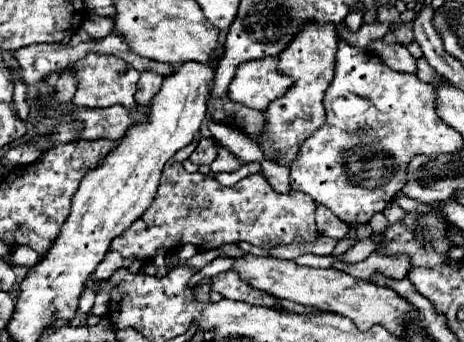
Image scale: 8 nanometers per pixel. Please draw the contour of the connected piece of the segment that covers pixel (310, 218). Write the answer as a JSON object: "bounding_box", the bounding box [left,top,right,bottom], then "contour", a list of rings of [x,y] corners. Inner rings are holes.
{"bounding_box":[109,158,320,261],"contour":[[[172,158],[162,171],[152,205],[144,211],[140,219],[112,241],[109,249],[118,251],[124,259],[130,259],[130,261],[148,261],[148,259],[154,259],[160,249],[170,253],[180,243],[192,243],[204,251],[222,247],[226,243],[240,243],[240,241],[248,241],[252,245],[266,247],[266,249],[276,245],[286,245],[286,243],[312,243],[320,235],[316,229],[314,213],[316,213],[316,203],[312,201],[312,197],[300,191],[290,191],[286,195],[278,193],[268,185],[268,181],[260,173],[240,179],[234,187],[224,187],[210,175],[186,172],[183,165]]]}

